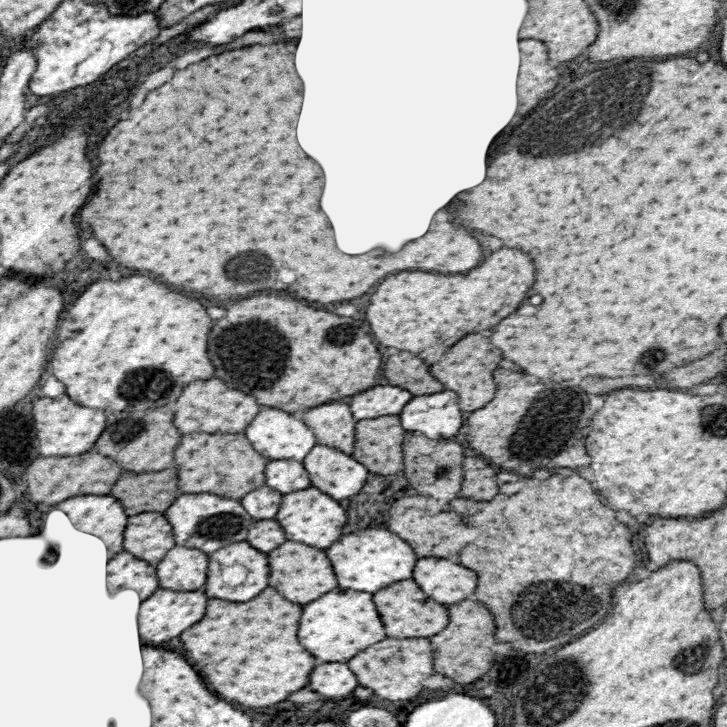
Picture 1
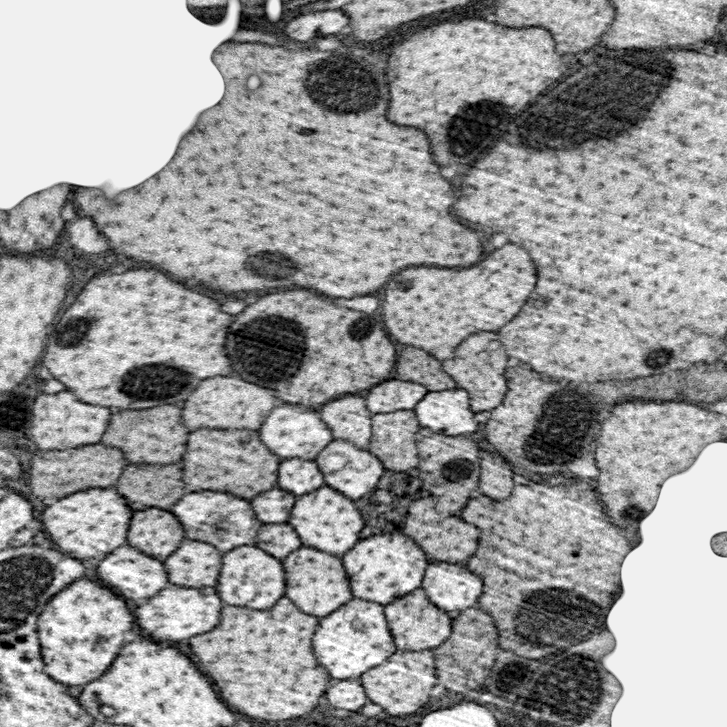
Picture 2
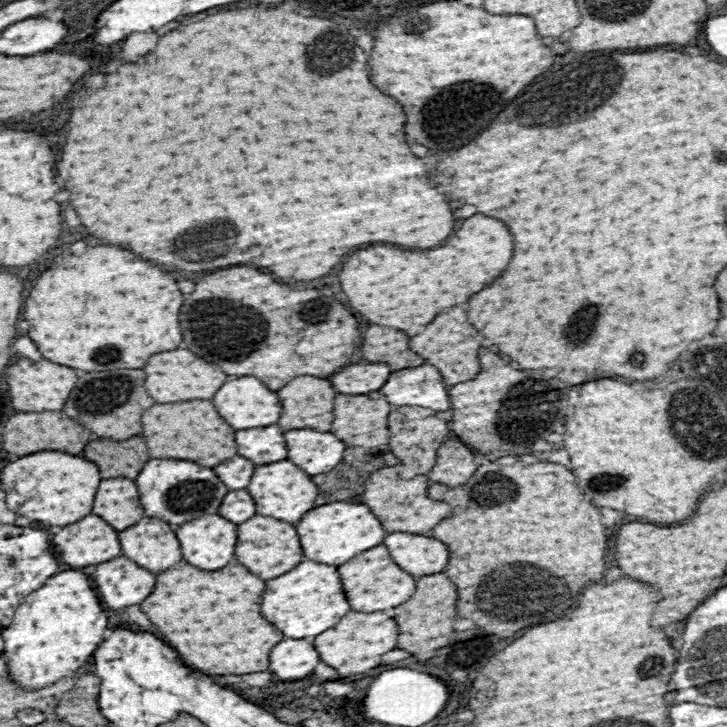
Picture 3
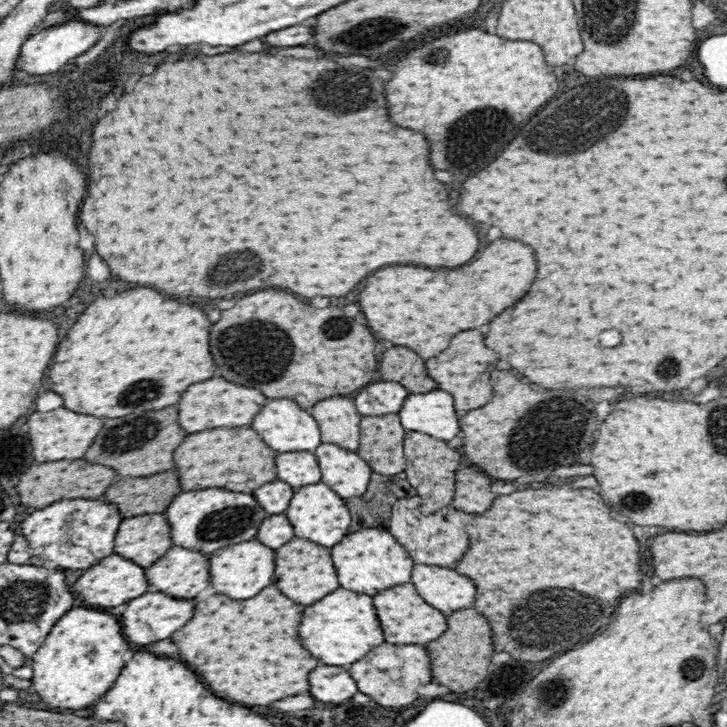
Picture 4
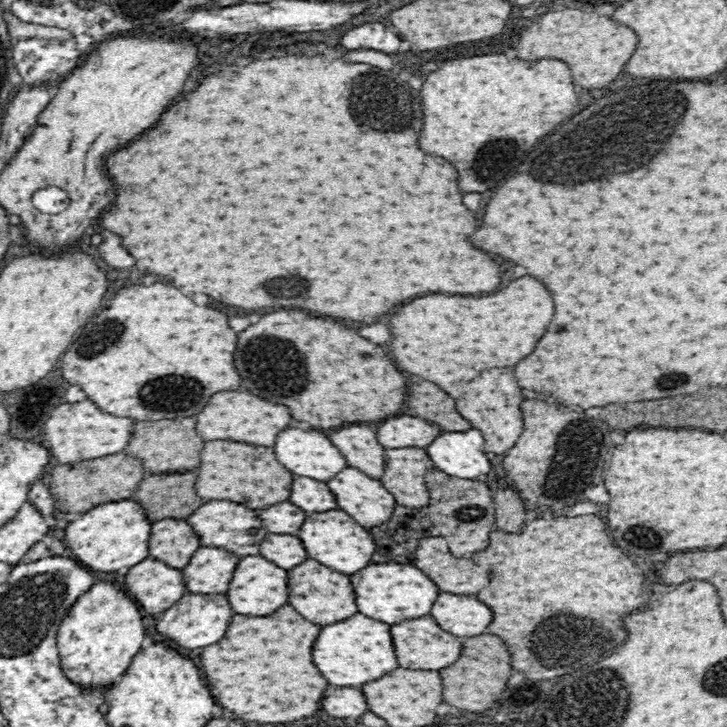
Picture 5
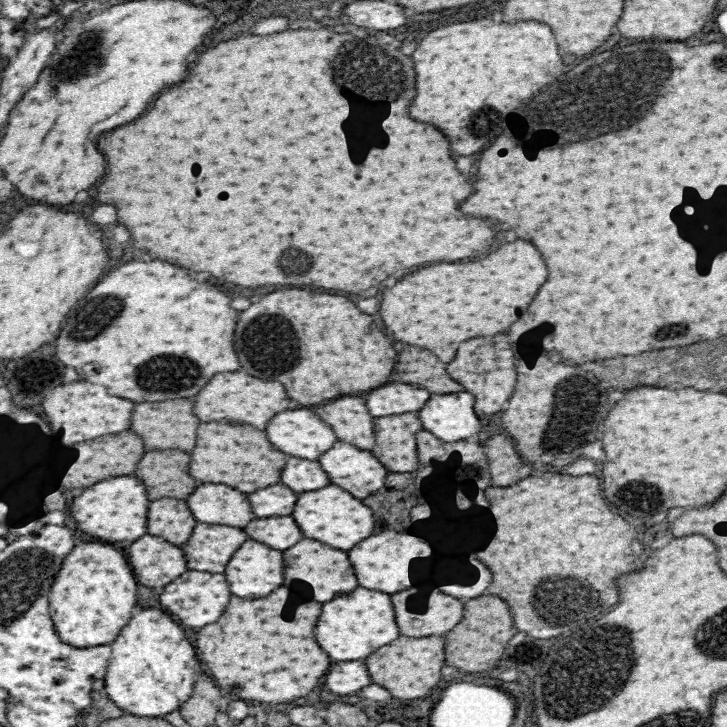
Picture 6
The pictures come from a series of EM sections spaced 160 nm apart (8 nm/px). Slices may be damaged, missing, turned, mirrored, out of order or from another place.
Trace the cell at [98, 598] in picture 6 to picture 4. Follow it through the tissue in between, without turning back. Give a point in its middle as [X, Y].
[83, 656]

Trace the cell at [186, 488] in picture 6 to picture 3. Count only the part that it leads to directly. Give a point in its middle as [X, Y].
[116, 458]

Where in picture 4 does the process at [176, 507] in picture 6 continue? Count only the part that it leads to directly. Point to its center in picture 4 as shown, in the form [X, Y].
[145, 539]

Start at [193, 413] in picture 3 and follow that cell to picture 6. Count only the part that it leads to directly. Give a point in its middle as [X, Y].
[232, 453]

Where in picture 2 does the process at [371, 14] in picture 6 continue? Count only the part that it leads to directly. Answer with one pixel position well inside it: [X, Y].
[328, 22]

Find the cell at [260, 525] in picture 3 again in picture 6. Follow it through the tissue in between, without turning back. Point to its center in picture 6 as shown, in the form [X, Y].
[317, 573]

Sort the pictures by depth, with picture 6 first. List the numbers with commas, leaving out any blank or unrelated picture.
6, 5, 2, 1, 4, 3

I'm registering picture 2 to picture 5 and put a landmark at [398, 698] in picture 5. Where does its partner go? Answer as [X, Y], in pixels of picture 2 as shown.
[400, 682]

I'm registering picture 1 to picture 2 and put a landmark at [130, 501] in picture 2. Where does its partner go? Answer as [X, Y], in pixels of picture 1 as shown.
[133, 503]

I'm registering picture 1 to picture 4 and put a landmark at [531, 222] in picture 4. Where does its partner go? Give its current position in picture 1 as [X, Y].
[526, 231]

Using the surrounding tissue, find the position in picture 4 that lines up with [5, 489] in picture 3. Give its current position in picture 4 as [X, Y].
[15, 541]

